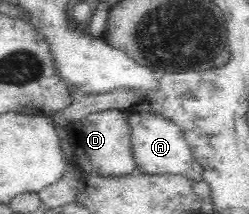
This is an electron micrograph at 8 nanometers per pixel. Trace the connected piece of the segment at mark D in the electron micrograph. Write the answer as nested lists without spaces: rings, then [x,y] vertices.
[[[112,106],[70,120],[65,128],[74,148],[74,164],[84,171],[98,167],[106,175],[124,175],[136,170],[131,151],[132,127],[128,117],[129,110]]]

